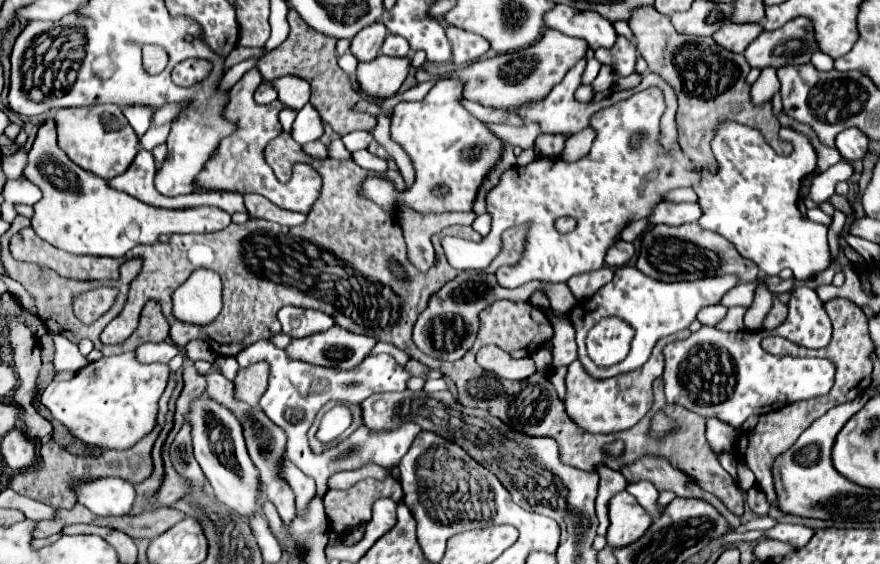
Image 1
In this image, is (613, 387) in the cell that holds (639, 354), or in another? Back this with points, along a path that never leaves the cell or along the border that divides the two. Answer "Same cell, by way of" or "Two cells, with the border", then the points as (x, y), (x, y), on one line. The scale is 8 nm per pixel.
Two cells, with the border (578, 359), (593, 378), (612, 378), (613, 376), (631, 372), (636, 367), (643, 366), (651, 357), (655, 344), (661, 338), (689, 329)

